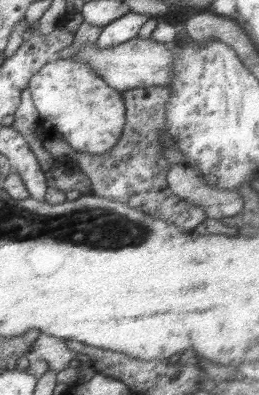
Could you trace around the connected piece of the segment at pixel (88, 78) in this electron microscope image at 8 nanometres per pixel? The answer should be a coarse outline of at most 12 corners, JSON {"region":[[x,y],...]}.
{"region":[[50,61],[30,83],[52,141],[108,153],[124,93],[90,67]]}

